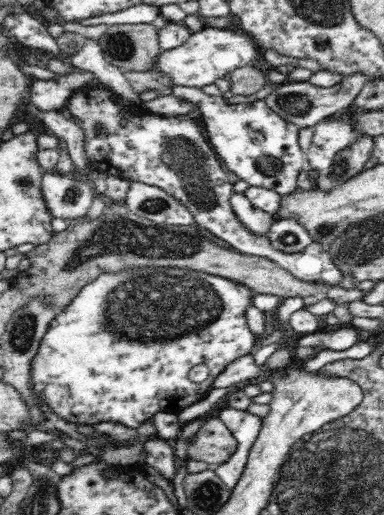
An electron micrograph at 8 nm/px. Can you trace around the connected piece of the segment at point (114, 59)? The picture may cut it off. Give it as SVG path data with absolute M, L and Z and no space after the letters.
M151 24L107 26L98 44L108 64L135 72L150 70L163 52L158 42L158 30Z

